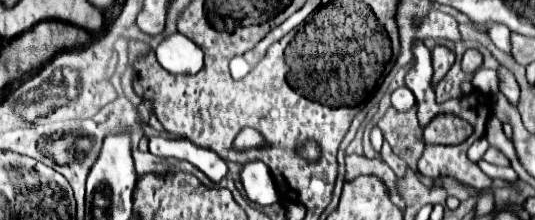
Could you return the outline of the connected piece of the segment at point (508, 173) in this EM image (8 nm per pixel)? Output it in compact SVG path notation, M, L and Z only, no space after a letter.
M478 161L480 169L492 177L492 179L506 179L506 181L518 181L518 173L512 167L498 167L498 165L490 165L486 161Z

